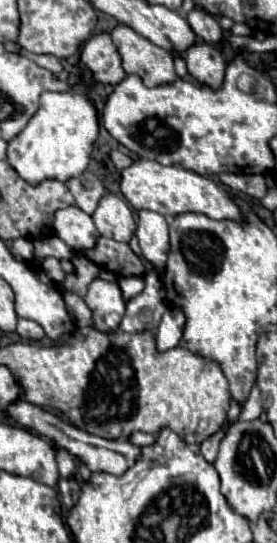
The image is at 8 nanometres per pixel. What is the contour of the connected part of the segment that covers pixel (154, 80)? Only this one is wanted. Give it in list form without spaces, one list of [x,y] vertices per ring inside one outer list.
[[[115,26],[111,40],[119,48],[125,72],[141,76],[145,86],[157,86],[177,80],[173,68],[173,52],[155,46],[151,40],[137,34],[131,26]]]

